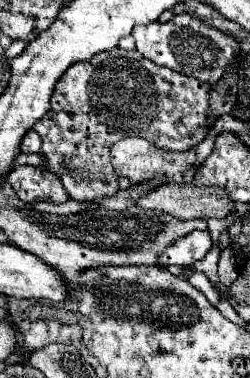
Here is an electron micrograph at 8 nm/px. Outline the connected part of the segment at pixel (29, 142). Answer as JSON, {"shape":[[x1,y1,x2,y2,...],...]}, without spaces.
{"shape":[[31,129,31,131,27,131,25,135,23,135,23,141,19,143,19,149,21,149,21,153,39,153,39,149,41,149,41,139,39,139,39,135]]}

